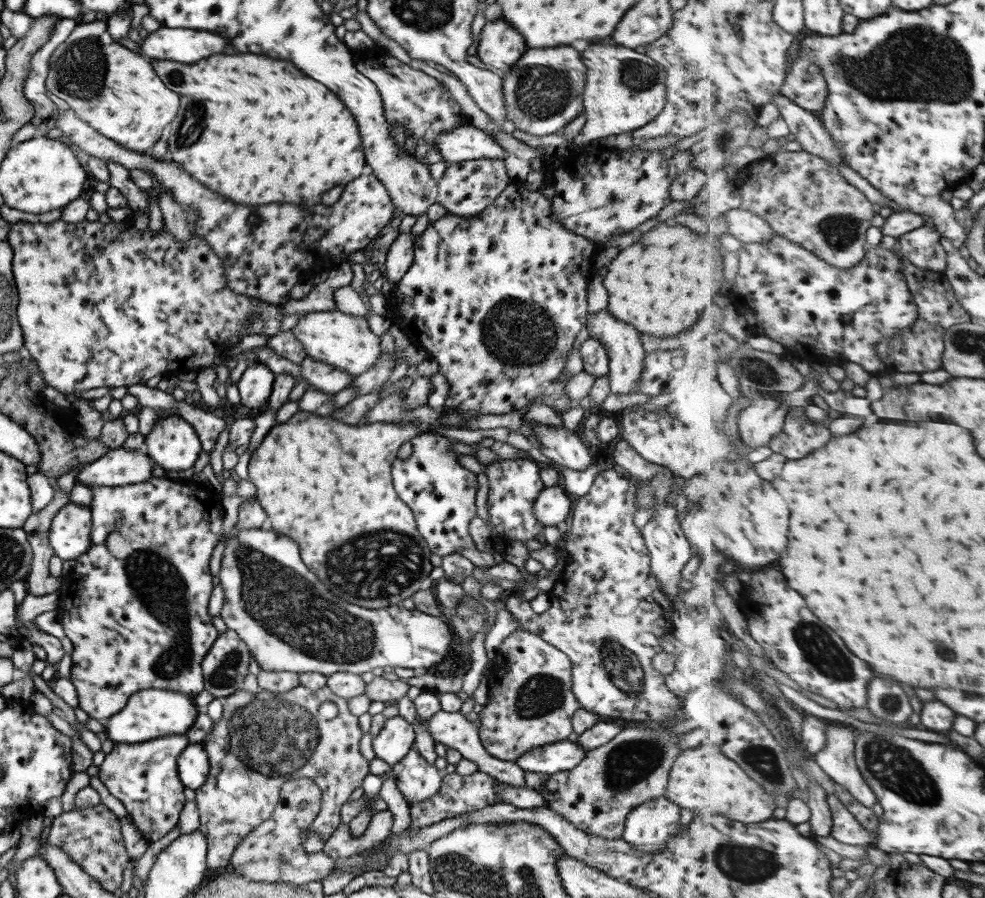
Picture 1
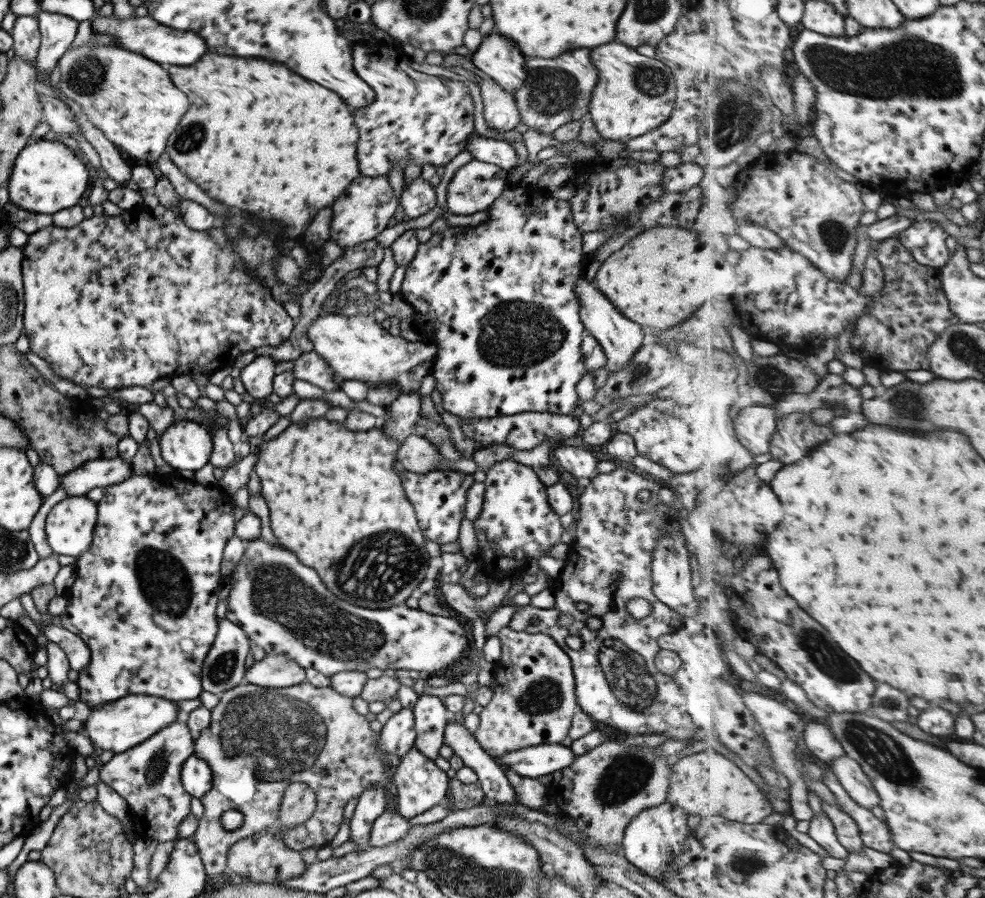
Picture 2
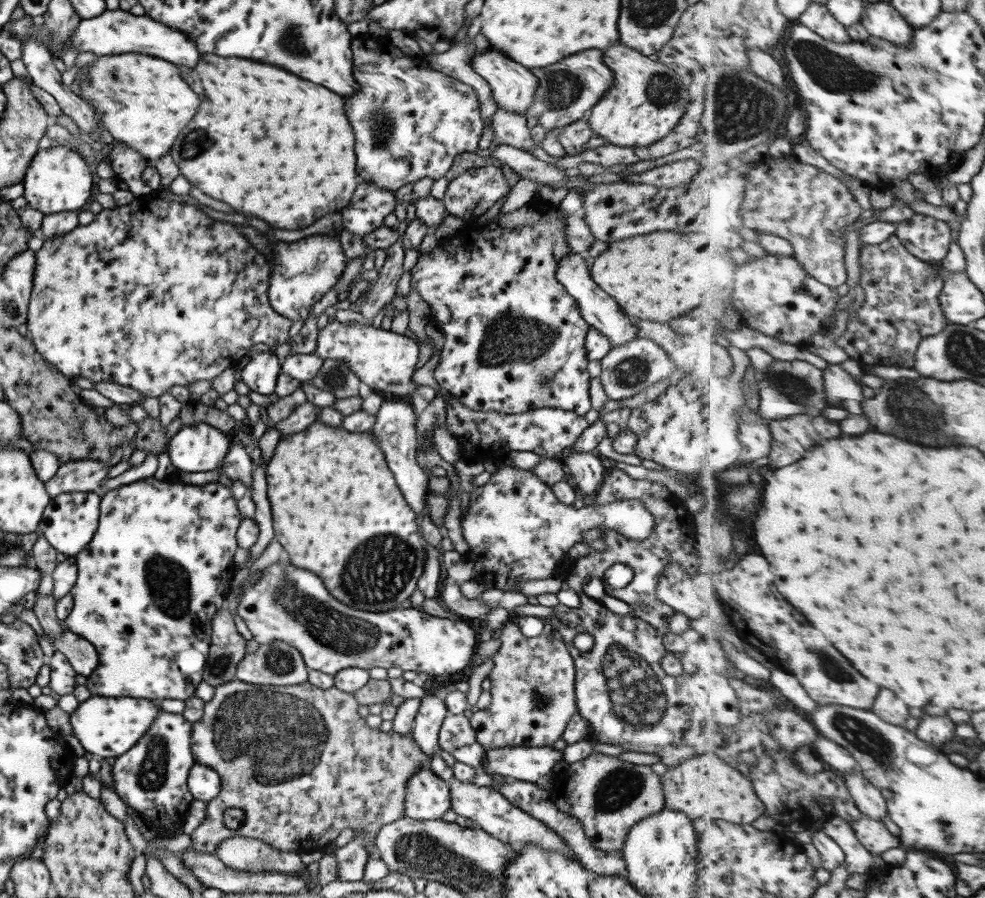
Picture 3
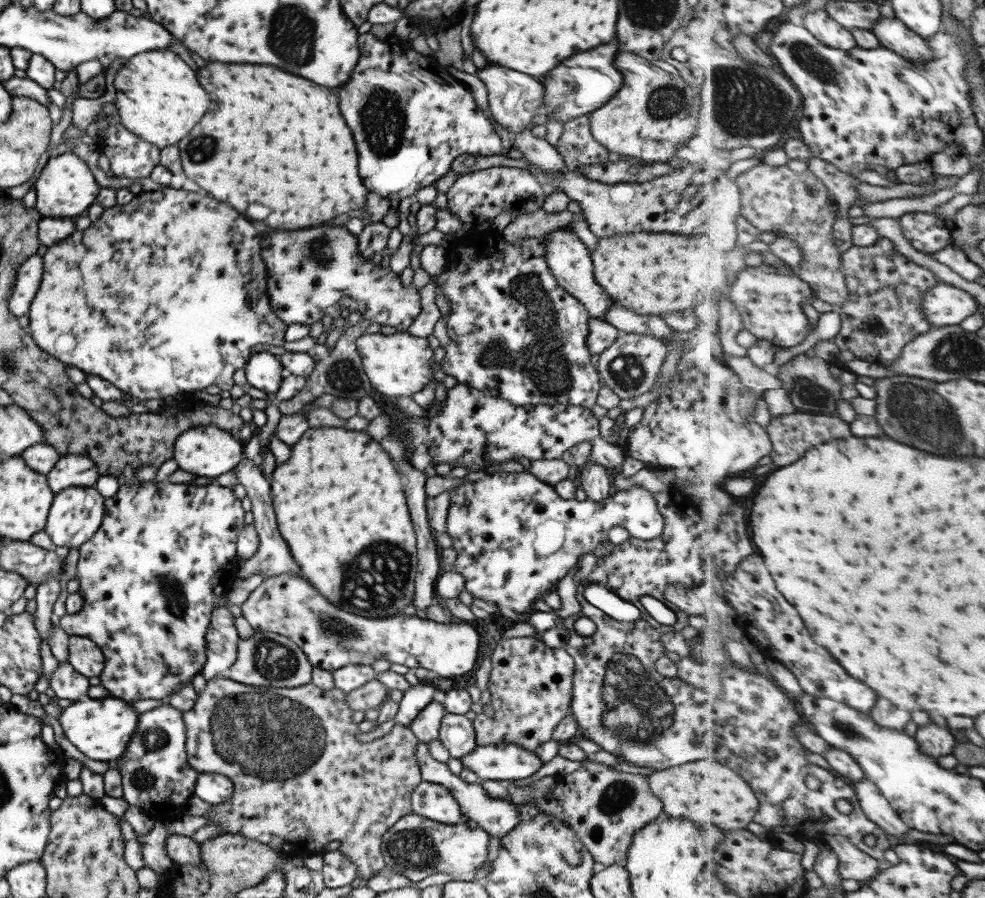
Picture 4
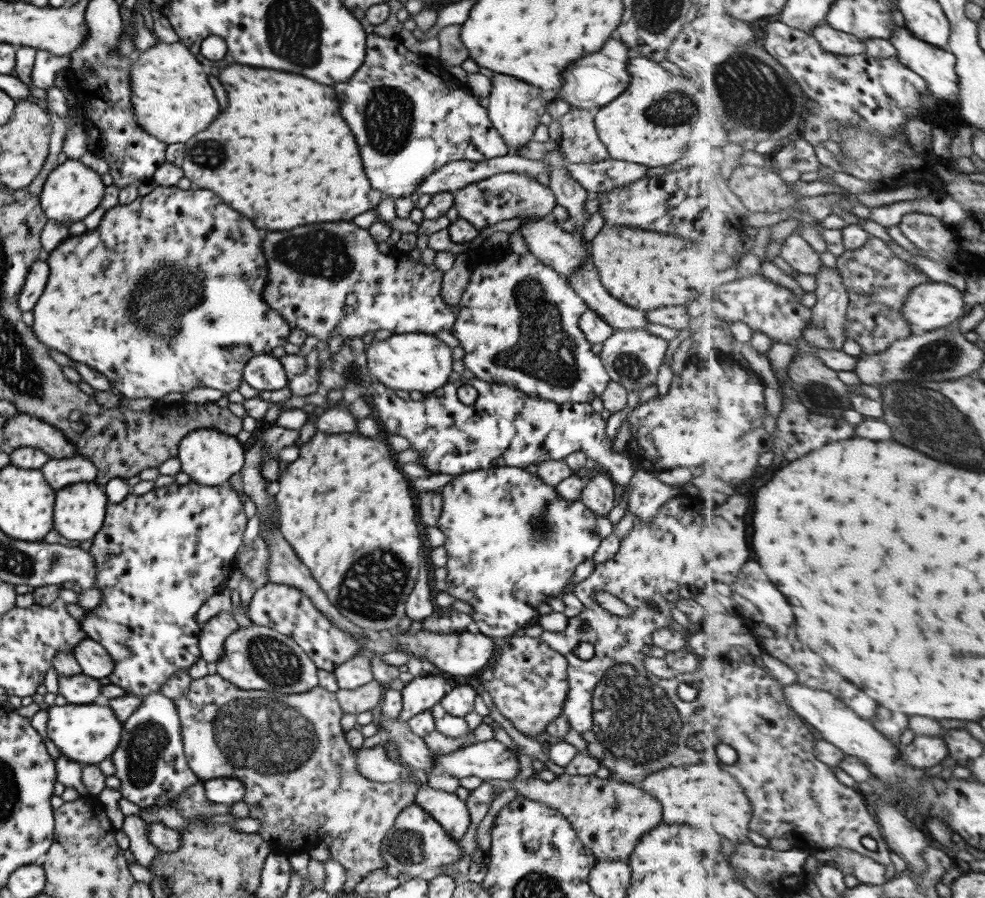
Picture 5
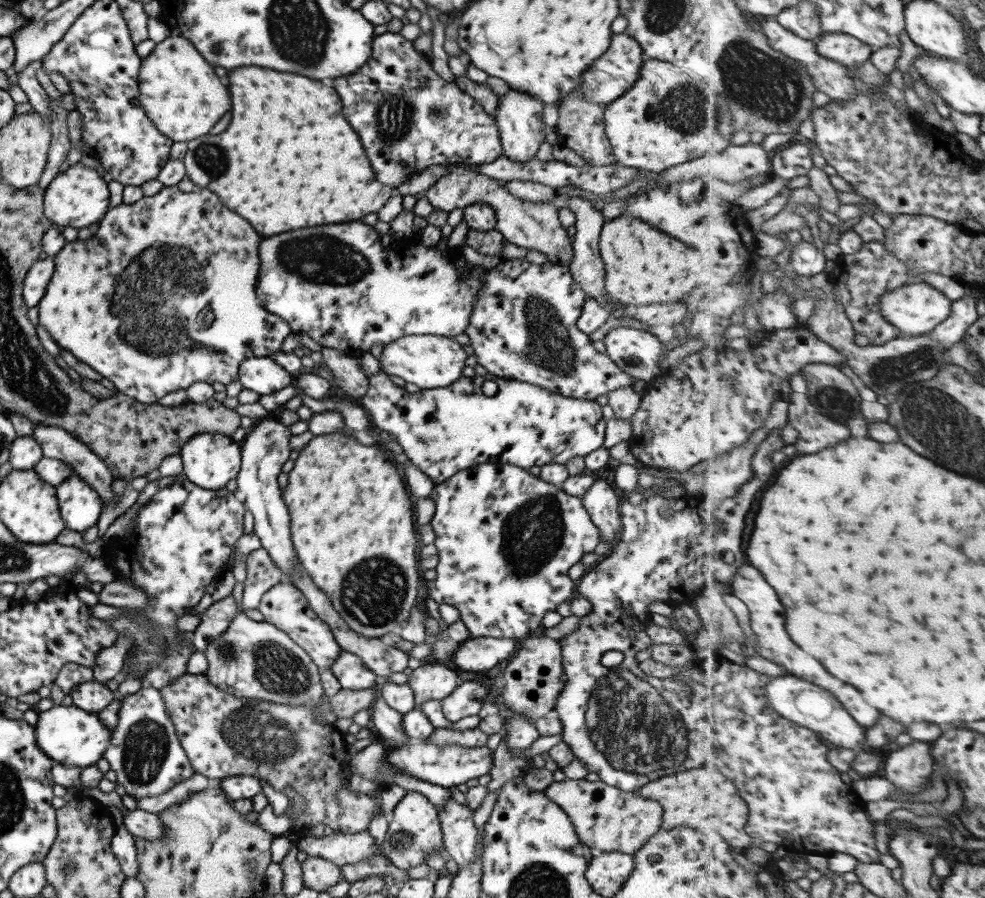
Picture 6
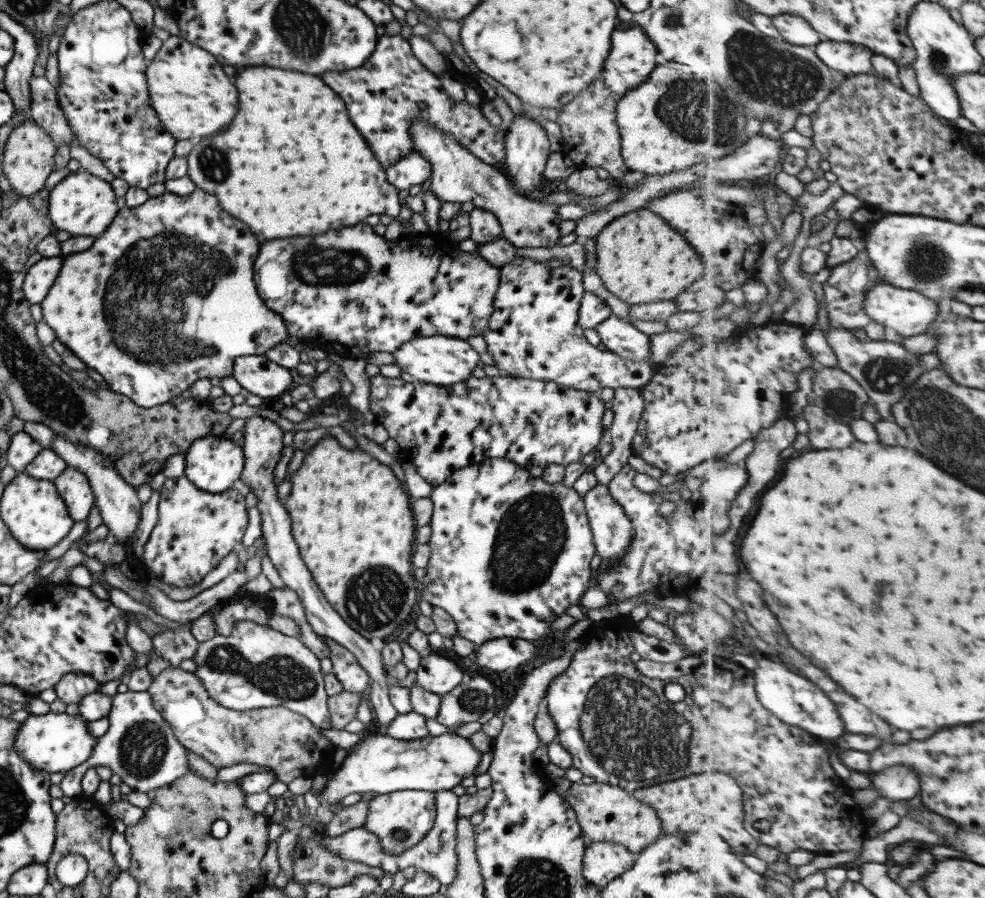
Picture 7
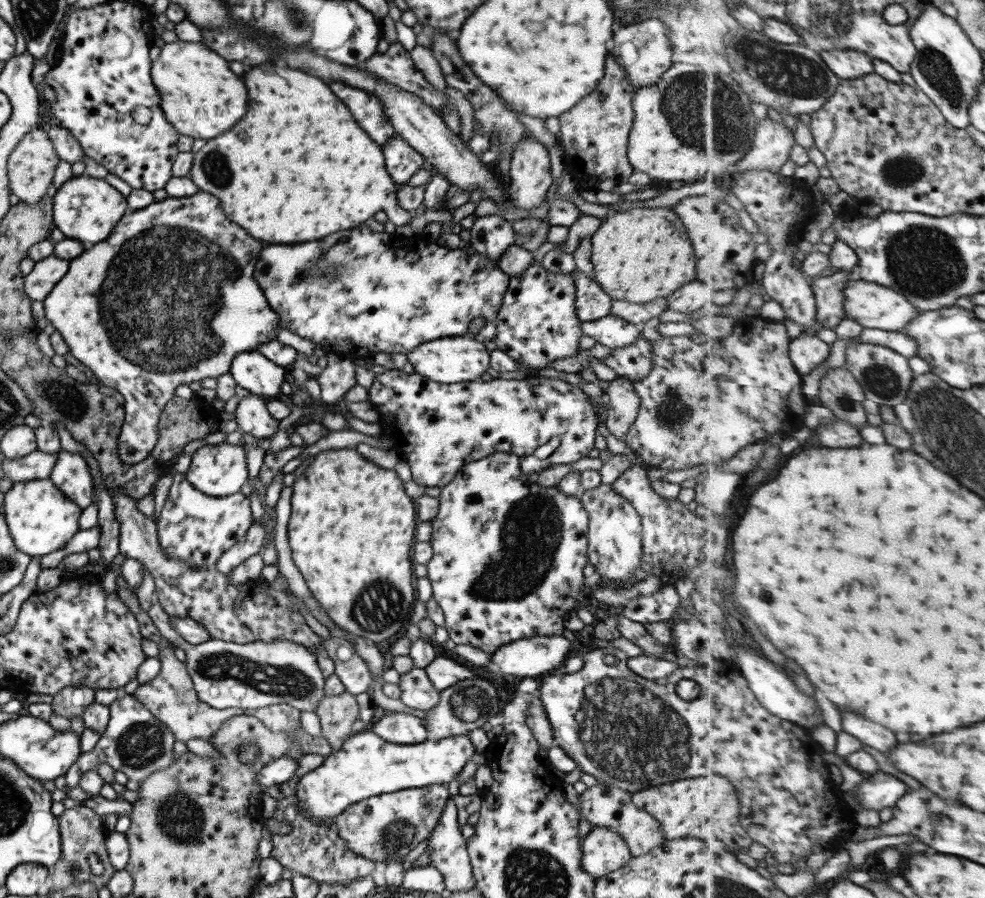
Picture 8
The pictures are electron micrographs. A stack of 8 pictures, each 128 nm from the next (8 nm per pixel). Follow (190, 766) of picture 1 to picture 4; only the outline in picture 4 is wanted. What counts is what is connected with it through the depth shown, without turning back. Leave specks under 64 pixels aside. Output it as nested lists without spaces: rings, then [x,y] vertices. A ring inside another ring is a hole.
[[[197,773],[193,795],[207,804],[221,804],[228,800],[233,792],[232,782],[220,774]]]

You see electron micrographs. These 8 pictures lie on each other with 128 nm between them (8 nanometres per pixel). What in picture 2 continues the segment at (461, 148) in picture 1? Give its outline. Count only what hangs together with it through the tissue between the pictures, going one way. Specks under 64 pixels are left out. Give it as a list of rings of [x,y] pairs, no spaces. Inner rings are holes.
[[[475,131],[468,136],[464,150],[469,152],[473,160],[497,165],[506,171],[518,162],[515,150],[507,141],[482,137]]]

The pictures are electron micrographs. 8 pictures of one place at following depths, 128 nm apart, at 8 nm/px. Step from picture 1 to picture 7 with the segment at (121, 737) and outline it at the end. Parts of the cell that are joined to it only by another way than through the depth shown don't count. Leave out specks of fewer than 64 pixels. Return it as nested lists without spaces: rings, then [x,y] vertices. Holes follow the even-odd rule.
[[[48,711],[41,715],[29,714],[20,723],[16,742],[12,747],[24,758],[32,769],[48,773],[64,772],[85,762],[92,753],[96,738],[89,734],[88,722],[81,715],[55,714]]]

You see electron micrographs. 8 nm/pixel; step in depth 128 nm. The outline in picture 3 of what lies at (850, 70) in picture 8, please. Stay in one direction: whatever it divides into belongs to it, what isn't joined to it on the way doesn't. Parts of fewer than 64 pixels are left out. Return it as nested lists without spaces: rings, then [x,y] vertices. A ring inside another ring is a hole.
[[[812,2],[802,15],[800,24],[817,31],[817,34],[830,41],[846,43],[852,40],[848,27],[833,16],[825,3]]]

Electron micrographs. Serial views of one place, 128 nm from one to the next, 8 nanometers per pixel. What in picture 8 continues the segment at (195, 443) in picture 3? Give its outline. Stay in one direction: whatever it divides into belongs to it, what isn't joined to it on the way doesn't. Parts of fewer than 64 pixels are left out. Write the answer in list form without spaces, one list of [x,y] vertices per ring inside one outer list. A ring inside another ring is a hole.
[[[222,441],[215,445],[204,444],[191,454],[191,462],[184,477],[195,490],[210,497],[224,497],[235,494],[247,480],[245,450],[241,444],[230,445]]]

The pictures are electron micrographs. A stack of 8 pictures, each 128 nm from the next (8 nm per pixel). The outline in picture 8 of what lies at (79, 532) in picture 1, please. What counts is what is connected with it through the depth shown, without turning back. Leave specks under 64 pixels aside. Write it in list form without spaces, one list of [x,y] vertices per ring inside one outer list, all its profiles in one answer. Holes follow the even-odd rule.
[[[60,450],[48,479],[81,510],[92,502],[92,484],[89,468],[79,454]]]

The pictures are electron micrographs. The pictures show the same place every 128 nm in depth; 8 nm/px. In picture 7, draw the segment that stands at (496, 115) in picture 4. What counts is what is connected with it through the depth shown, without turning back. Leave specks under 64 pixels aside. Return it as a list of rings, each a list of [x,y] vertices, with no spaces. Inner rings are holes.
[[[517,114],[513,116],[503,138],[505,174],[517,192],[528,196],[529,192],[539,188],[541,177],[543,177],[541,172],[543,172],[545,160],[550,154],[549,141],[545,137],[545,131],[535,120]]]

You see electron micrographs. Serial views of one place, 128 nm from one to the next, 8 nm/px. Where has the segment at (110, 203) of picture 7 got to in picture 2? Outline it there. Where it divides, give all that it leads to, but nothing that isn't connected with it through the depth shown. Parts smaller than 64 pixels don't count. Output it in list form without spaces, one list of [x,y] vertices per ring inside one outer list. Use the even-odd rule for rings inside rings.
[[[40,138],[28,142],[17,153],[5,186],[8,201],[15,206],[29,212],[52,215],[79,202],[88,178],[85,165],[71,145],[60,140]]]

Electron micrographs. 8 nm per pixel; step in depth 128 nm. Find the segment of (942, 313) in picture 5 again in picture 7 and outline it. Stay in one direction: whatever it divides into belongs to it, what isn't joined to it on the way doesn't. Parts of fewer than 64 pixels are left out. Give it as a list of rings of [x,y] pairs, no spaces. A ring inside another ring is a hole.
[[[885,282],[872,288],[866,296],[864,309],[869,318],[885,328],[891,328],[900,336],[911,337],[927,333],[933,321],[940,316],[939,301],[921,294],[918,290],[907,290],[905,287],[896,287]]]

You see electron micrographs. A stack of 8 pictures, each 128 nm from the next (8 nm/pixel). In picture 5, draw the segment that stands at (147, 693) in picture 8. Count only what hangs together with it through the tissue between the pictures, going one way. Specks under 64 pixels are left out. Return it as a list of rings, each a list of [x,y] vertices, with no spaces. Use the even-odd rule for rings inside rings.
[[[210,671],[207,675],[191,680],[188,690],[183,693],[181,698],[174,698],[173,704],[177,711],[177,716],[180,722],[180,733],[182,740],[182,747],[184,750],[184,757],[188,763],[189,770],[197,776],[199,780],[206,780],[210,778],[236,778],[246,789],[241,802],[247,804],[249,809],[249,818],[257,819],[261,822],[259,830],[256,834],[265,841],[272,849],[271,852],[284,857],[297,854],[297,852],[308,851],[315,849],[318,843],[326,837],[331,837],[332,846],[328,849],[329,856],[339,862],[343,868],[350,874],[358,876],[363,879],[369,875],[371,871],[381,869],[383,867],[383,858],[380,853],[381,841],[385,834],[391,829],[393,821],[401,810],[409,807],[409,804],[414,803],[416,790],[423,783],[419,773],[413,770],[413,776],[409,781],[391,781],[379,782],[372,781],[365,778],[356,767],[356,751],[349,747],[345,741],[344,730],[341,728],[340,720],[344,715],[341,707],[338,705],[336,694],[321,688],[319,685],[314,686],[311,690],[301,691],[295,694],[281,694],[277,691],[268,690],[241,690],[221,678],[218,674]]]

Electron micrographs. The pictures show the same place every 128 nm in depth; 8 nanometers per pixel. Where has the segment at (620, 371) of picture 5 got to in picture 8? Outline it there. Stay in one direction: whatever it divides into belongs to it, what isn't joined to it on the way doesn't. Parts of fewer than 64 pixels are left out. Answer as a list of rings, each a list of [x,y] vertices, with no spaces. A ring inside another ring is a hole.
[[[611,315],[580,323],[579,330],[583,336],[588,336],[611,350],[631,346],[641,336],[640,327]]]

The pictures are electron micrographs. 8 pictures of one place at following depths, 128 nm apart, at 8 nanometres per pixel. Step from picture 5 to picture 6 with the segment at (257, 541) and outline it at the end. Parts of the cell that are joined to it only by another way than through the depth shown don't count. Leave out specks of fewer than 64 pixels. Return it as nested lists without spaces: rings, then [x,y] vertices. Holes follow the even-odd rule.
[[[259,547],[246,556],[245,574],[241,607],[243,610],[257,609],[264,592],[280,582],[281,571],[276,568],[267,551]]]

